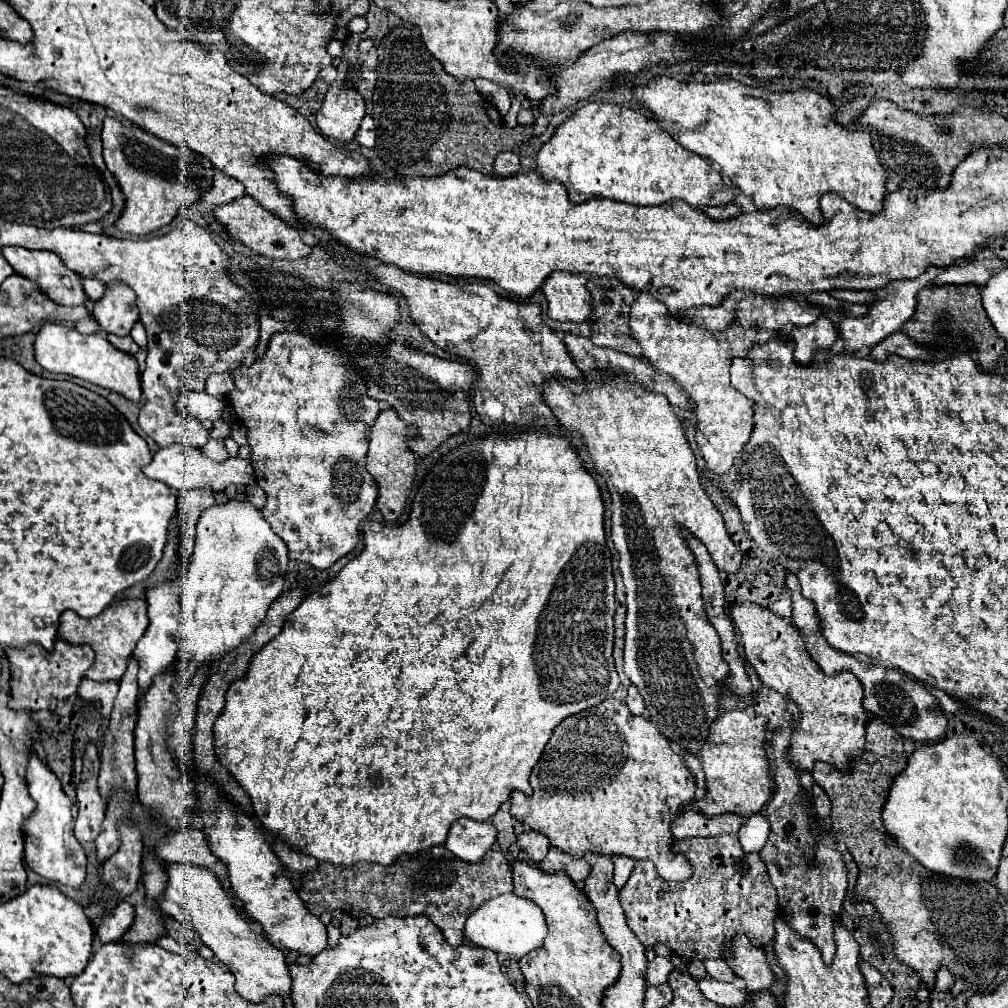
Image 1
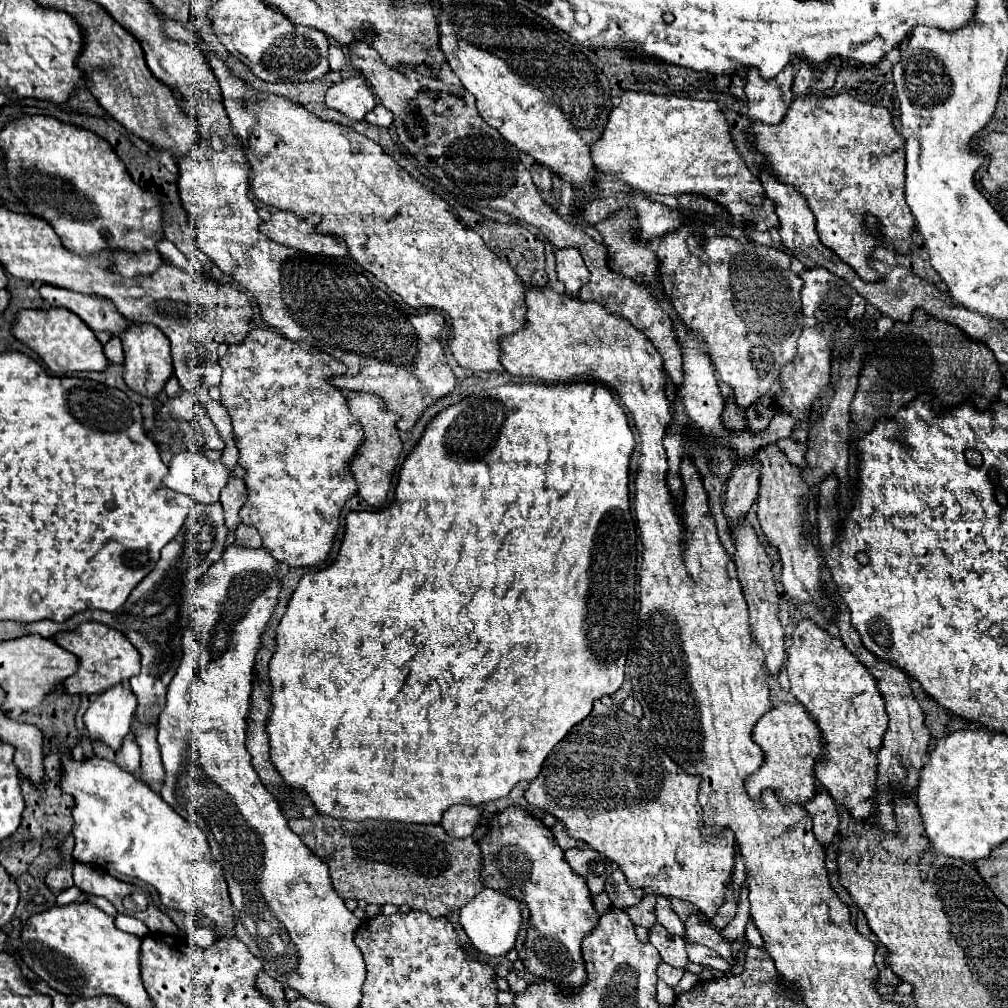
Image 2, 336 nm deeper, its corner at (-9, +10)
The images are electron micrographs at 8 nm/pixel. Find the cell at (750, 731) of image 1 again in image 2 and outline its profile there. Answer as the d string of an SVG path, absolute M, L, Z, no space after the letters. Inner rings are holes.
M780 704L766 712L754 732L754 742L764 750L764 764L762 768L746 780L746 792L750 798L758 798L764 788L772 788L782 796L782 804L806 804L814 798L814 764L826 756L826 744L818 724L810 718L802 704Z

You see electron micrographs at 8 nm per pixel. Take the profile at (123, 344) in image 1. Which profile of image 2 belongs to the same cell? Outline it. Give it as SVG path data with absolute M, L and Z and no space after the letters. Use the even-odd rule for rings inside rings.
M110 338L110 340L104 344L104 356L106 356L108 362L112 362L112 364L122 364L122 344L120 344L120 340Z

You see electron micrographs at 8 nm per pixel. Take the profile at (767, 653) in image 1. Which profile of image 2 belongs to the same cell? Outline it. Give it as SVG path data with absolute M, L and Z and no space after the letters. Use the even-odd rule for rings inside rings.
M804 620L796 626L792 646L788 648L786 672L792 694L804 704L824 734L828 752L814 768L816 778L852 818L866 820L876 810L876 754L882 748L882 736L888 728L884 700L874 676L846 650L840 638L832 638L812 620Z

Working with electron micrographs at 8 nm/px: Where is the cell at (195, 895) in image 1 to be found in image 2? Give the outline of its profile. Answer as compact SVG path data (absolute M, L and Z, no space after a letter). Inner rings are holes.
M70 754L62 756L62 774L60 788L74 798L74 826L72 836L76 840L74 860L82 864L92 864L104 870L116 870L126 876L134 876L150 886L154 886L160 894L160 900L166 908L184 910L188 914L204 912L210 920L216 922L218 930L234 928L234 912L228 896L228 886L222 876L222 866L214 860L206 836L192 826L186 818L174 812L160 794L152 792L148 784L138 780L136 776L120 770L116 764L92 756L84 760L74 760Z

